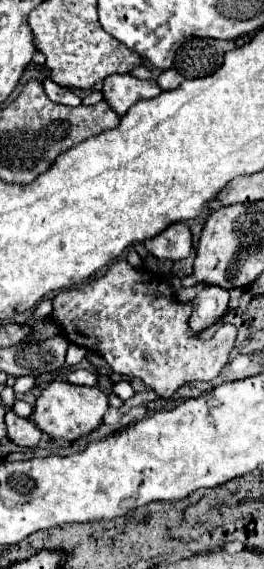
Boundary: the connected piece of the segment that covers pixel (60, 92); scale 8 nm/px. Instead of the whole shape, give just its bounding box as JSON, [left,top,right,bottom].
[44,78,82,106]

